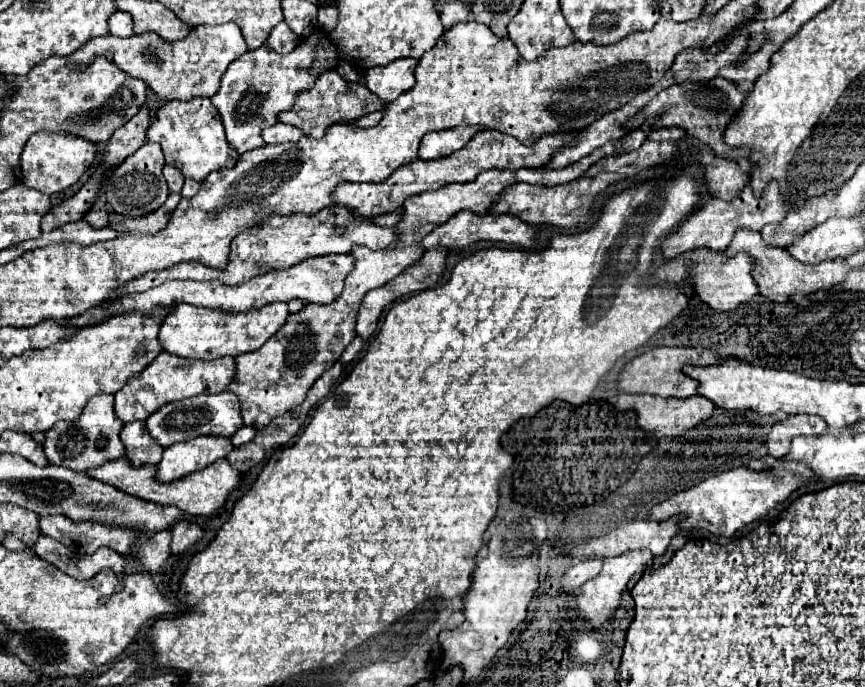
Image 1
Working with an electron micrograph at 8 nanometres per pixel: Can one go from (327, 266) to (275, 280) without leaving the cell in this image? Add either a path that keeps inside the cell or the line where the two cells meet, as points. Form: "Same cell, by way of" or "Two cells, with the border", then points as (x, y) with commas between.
Same cell, by way of (318, 264), (299, 278)

